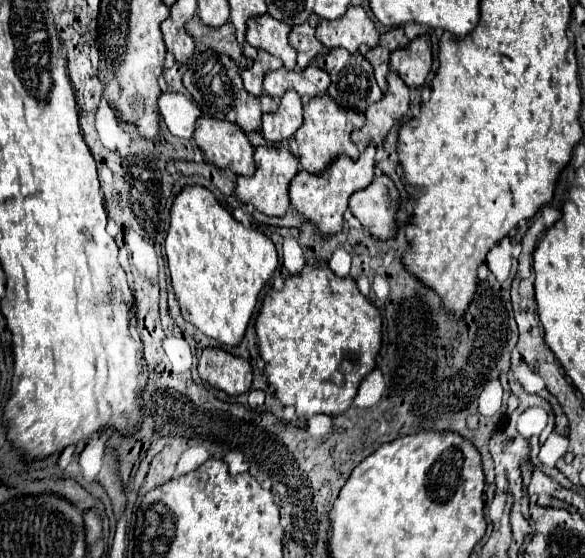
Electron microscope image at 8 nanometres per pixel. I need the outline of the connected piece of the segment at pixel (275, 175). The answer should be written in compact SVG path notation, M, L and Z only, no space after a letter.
M259 146L255 148L255 174L245 178L237 176L237 188L235 196L243 204L253 204L259 212L267 216L283 216L289 210L289 196L287 188L291 178L297 174L299 160L287 150L287 148L275 148L275 146Z

